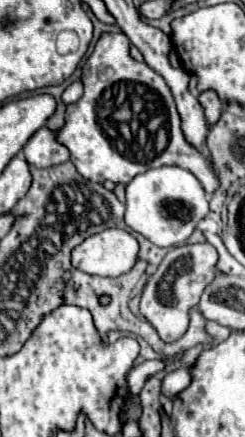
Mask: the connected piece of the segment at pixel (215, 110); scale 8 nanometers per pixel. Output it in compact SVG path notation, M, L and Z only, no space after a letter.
M211 90L203 92L203 94L199 94L199 102L205 108L205 120L207 120L207 124L213 126L215 122L219 122L223 106L221 106L221 100L217 98L217 94L211 92Z

